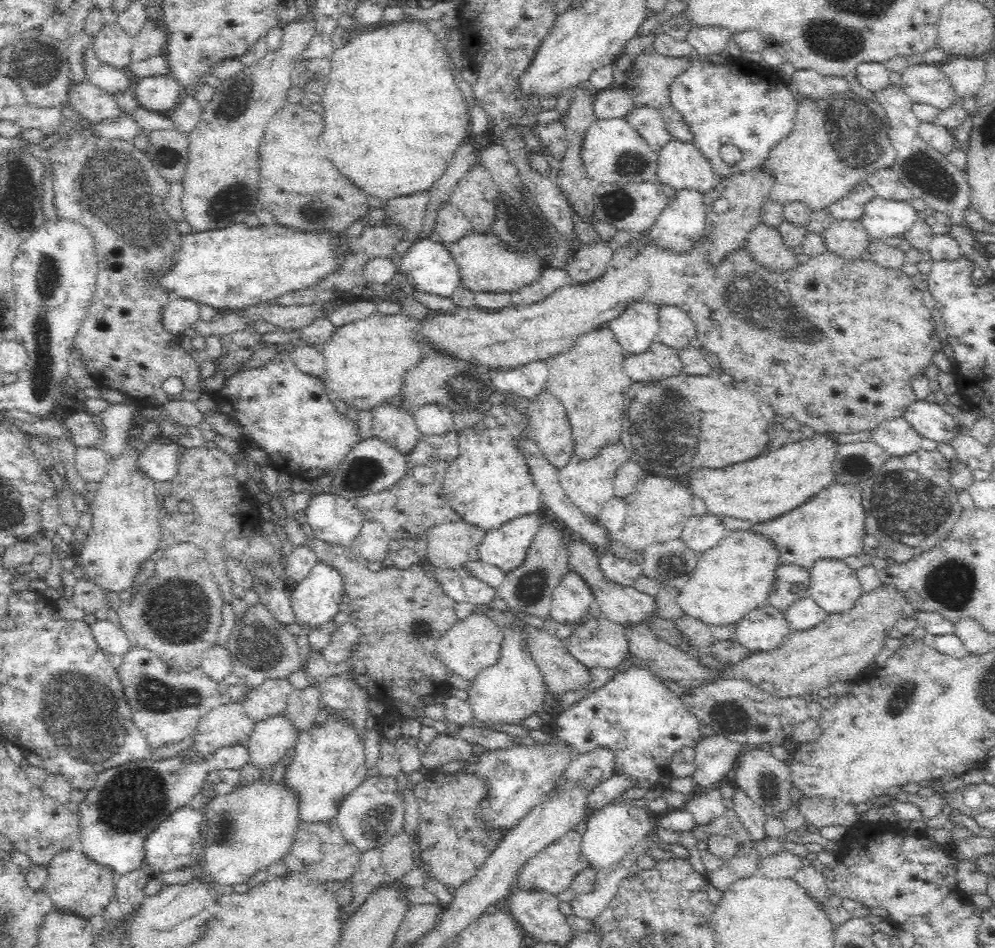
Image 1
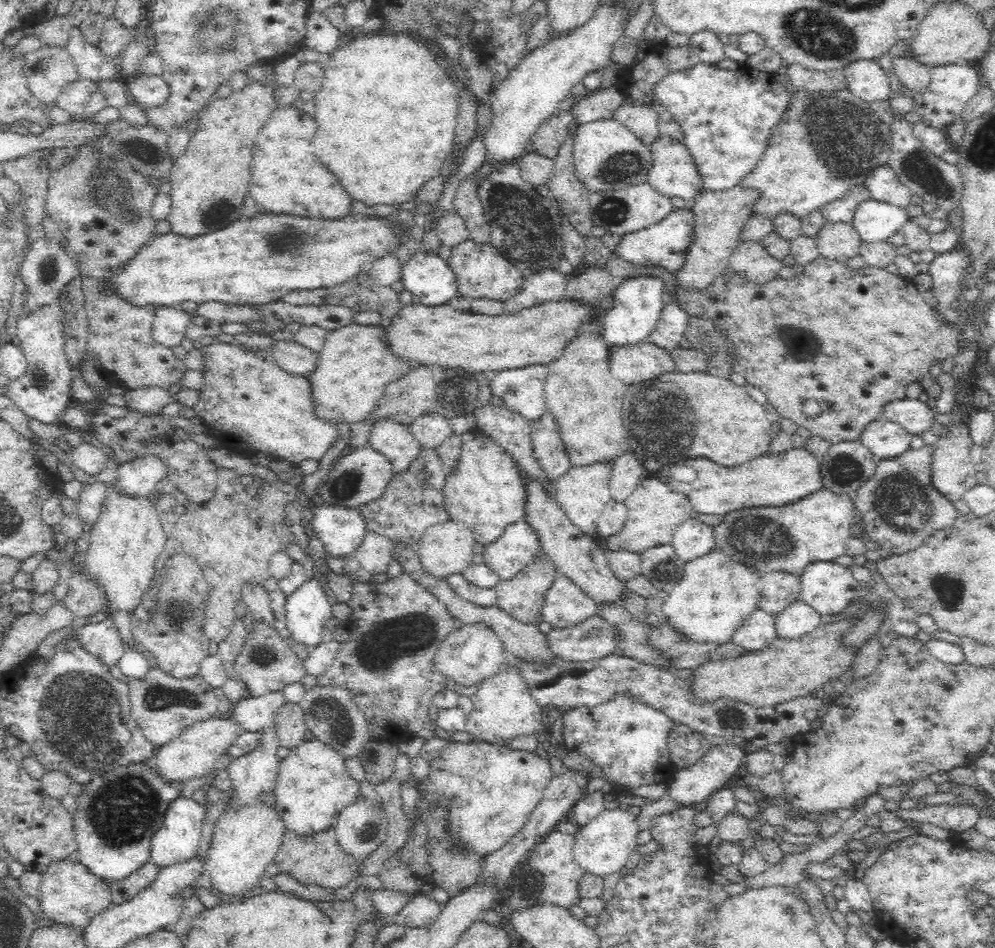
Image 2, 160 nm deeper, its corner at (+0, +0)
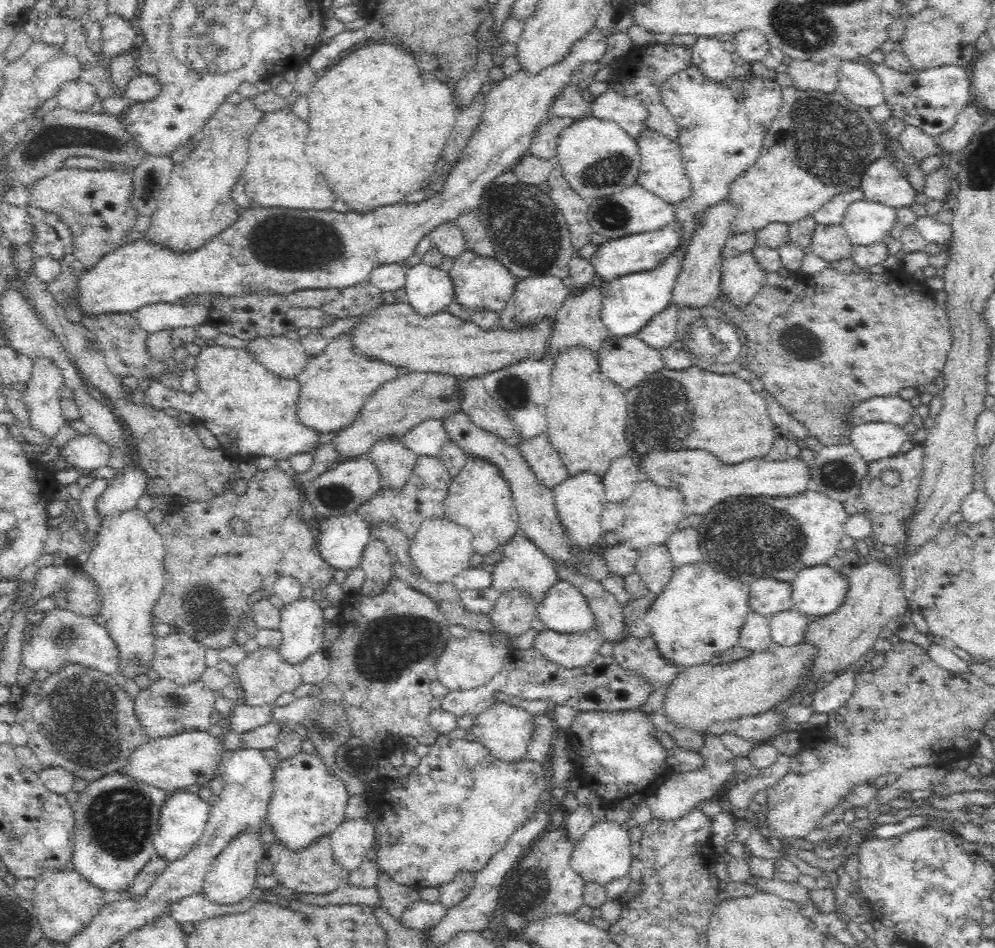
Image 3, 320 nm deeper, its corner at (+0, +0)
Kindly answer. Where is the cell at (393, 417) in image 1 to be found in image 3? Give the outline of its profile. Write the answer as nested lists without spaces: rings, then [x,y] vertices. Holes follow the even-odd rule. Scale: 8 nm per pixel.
[[[402,437],[376,439],[369,448],[368,455],[380,469],[382,489],[401,489],[410,478],[418,453],[404,445]]]

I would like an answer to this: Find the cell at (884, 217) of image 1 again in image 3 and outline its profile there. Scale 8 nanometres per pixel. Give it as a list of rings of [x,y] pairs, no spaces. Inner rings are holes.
[[[864,198],[850,204],[841,224],[853,245],[869,245],[889,234],[896,222],[894,208]]]

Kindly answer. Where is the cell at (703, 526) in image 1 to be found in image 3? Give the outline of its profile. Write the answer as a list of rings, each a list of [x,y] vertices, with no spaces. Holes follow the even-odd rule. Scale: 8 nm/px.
[[[688,526],[673,532],[666,546],[676,568],[703,560],[696,528]]]

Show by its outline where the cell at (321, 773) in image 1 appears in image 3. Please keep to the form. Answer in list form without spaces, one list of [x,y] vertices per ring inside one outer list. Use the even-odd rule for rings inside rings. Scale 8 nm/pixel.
[[[300,750],[281,761],[275,761],[273,765],[273,794],[266,820],[276,840],[292,850],[298,850],[336,830],[344,820],[344,808],[350,798],[346,777],[332,773],[322,757],[314,752],[306,754]]]

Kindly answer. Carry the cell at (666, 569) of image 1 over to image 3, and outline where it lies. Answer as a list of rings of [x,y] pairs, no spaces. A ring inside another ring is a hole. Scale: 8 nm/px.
[[[656,545],[639,552],[635,572],[649,592],[660,595],[673,578],[675,568],[667,546]]]

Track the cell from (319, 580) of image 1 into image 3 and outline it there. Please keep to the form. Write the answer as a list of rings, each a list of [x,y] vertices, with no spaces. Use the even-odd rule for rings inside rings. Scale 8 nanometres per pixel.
[[[298,598],[280,608],[279,630],[282,632],[278,651],[284,659],[298,666],[309,654],[322,646],[324,619],[322,606],[313,598]]]

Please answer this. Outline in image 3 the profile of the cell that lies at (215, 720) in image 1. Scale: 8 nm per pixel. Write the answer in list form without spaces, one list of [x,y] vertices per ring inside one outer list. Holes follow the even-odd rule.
[[[194,729],[182,731],[176,736],[151,739],[130,754],[122,771],[168,793],[176,789],[184,790],[192,784],[204,786],[217,776],[217,766],[222,760],[220,739],[221,733],[215,729],[211,731]]]

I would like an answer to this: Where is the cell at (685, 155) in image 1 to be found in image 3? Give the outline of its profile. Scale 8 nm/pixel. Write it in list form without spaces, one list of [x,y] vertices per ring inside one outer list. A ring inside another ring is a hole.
[[[648,128],[642,132],[642,137],[637,140],[637,144],[641,151],[642,164],[636,182],[670,204],[676,205],[686,200],[692,194],[692,185],[685,173],[682,150],[678,142]]]

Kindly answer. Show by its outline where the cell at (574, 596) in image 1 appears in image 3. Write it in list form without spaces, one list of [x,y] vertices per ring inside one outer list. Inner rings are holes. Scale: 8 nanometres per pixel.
[[[558,580],[550,590],[546,590],[544,600],[537,602],[537,615],[547,630],[560,634],[588,632],[595,627],[594,616],[585,596],[568,580]]]

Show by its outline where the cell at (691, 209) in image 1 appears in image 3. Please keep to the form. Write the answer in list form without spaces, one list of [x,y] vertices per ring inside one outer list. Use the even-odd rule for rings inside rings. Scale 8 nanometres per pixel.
[[[675,219],[670,223],[666,223],[666,226],[658,227],[655,231],[609,239],[599,246],[590,261],[594,265],[595,273],[600,278],[611,281],[623,277],[625,274],[650,271],[662,266],[676,252],[676,248],[680,246],[680,238],[682,238],[682,225],[678,224]]]

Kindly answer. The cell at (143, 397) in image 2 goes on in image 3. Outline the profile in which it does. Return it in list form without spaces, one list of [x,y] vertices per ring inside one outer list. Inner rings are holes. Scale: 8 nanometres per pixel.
[[[215,344],[203,347],[195,359],[197,364],[193,371],[199,389],[194,394],[166,388],[154,379],[144,390],[143,405],[160,411],[172,407],[191,414],[240,456],[254,454],[288,461],[296,454],[316,452],[316,446],[320,444],[320,431],[304,425],[298,417],[298,379],[277,375],[243,348]]]

